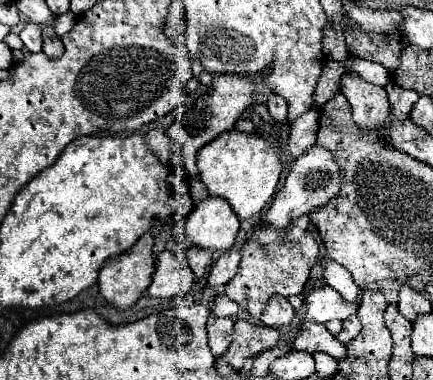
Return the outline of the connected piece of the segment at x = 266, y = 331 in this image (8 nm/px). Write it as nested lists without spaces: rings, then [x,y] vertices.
[[[235,320],[233,342],[223,354],[225,360],[247,360],[253,354],[269,350],[277,344],[279,330],[267,326],[255,326],[245,320]]]

